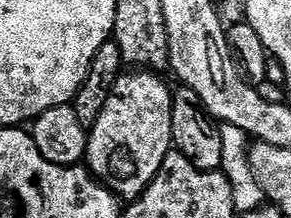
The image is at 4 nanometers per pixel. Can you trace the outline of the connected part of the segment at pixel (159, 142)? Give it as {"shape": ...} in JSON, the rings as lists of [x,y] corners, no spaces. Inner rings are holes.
{"shape":[[[149,70],[123,71],[116,86],[112,86],[112,94],[108,94],[108,102],[104,102],[104,110],[100,110],[100,118],[96,118],[94,125],[88,129],[85,167],[89,168],[115,196],[126,202],[133,202],[141,196],[142,191],[152,182],[152,178],[156,178],[160,166],[164,166],[164,158],[174,148],[172,138],[174,92],[161,80],[162,78],[159,73]]]}

